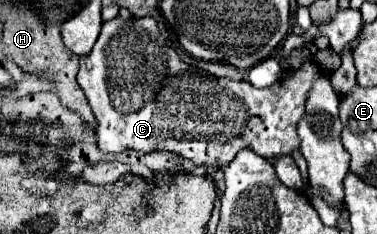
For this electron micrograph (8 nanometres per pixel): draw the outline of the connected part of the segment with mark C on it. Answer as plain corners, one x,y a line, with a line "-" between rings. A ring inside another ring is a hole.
120,16
118,18
112,18
108,22
102,22
102,30
100,30
100,36
94,44
94,48
90,50
90,54
86,56
80,56
80,70
78,70
78,84
80,88
84,90
86,98
88,98
88,104
92,106
92,112
96,116
96,122
98,122
98,146
100,150
104,152
120,152
124,148
130,148
130,150
138,150
138,152
152,152
152,150
170,150
170,152
176,152
176,154
182,154
184,158
192,160
194,164
206,164
206,166
214,166
218,164
220,168
226,168
230,164
230,160
234,158
236,152
240,152
242,148
250,146
256,154
264,156
266,160
272,160
274,156
284,156
284,154
292,154
292,150
296,150
300,146
300,138
296,134
296,124
300,120
300,116
304,114
304,102
306,102
306,92
310,90
314,78
320,74
320,66
318,64
306,64
304,68
300,68
296,74
284,74
278,82
274,82
272,86
268,88
256,88
252,86
250,82
246,80
230,80
230,78
214,78
198,68
192,68
190,64
186,64
182,58
178,58
176,50
172,46
166,44
164,36
160,34
158,30
158,24
154,18
128,18
128,20
122,20

